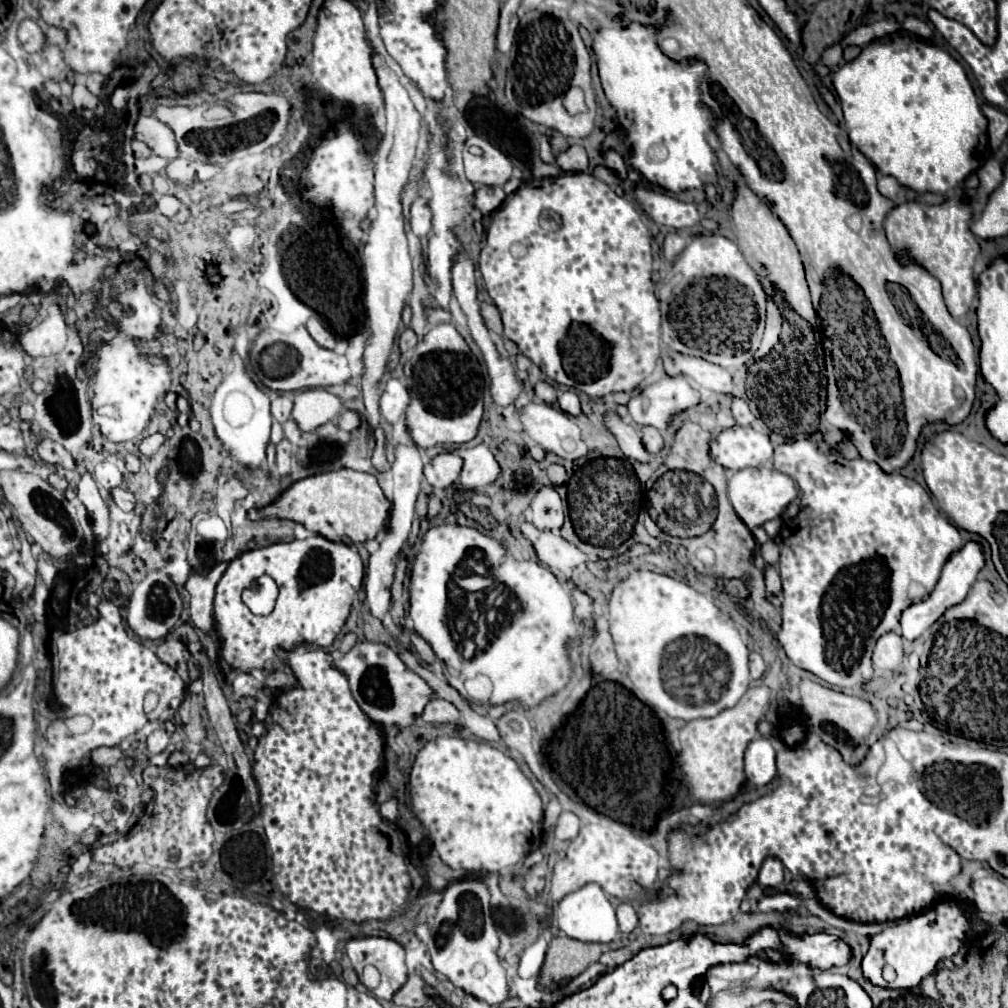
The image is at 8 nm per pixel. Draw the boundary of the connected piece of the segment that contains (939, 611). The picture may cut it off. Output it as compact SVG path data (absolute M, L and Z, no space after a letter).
M969 541L965 543L965 547L961 551L957 551L955 555L951 555L951 559L945 563L943 571L941 571L941 577L939 577L939 583L937 587L933 589L933 593L925 599L925 601L919 601L919 603L913 603L909 605L903 615L901 615L901 635L903 639L907 641L913 641L917 639L925 629L929 629L949 607L961 603L967 593L969 593L969 587L971 583L975 581L977 573L985 567L985 557L983 557L983 547L977 543L977 541Z

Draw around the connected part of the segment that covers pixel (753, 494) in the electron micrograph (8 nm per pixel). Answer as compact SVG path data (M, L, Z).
M749 467L729 477L727 495L735 513L741 517L741 521L749 529L755 529L755 527L761 527L765 521L779 517L795 499L799 499L799 487L789 475L773 467Z

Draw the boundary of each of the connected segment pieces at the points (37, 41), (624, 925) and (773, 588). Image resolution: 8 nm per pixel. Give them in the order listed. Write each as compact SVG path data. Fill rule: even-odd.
M33 19L21 21L21 25L19 25L19 41L23 43L23 49L27 53L39 53L47 45L47 39L45 39L41 27Z
M619 903L617 905L617 921L619 921L619 929L623 933L631 933L639 925L635 907L631 903Z
M767 567L767 571L765 571L765 585L767 585L767 593L771 593L771 595L781 595L783 587L781 587L781 577L779 577L777 569Z

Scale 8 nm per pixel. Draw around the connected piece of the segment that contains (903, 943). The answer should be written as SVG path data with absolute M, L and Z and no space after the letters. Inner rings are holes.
M943 899L933 909L901 919L897 925L877 933L869 941L869 949L863 955L861 971L867 981L883 989L913 989L917 987L927 975L931 975L941 959L953 957L967 933L967 919L963 915L963 905ZM891 965L897 973L893 983L883 979L883 967Z

